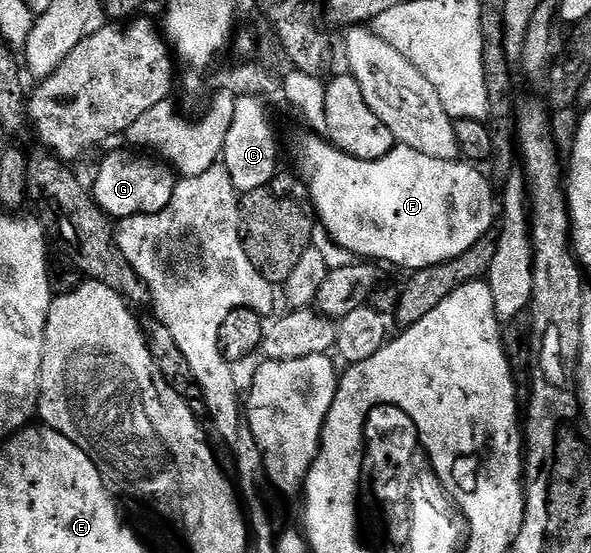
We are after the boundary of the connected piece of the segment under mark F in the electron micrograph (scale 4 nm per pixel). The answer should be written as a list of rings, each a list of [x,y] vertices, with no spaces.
[[[305,132],[296,134],[290,141],[290,153],[298,164],[296,173],[306,185],[310,184],[310,201],[321,228],[355,258],[411,265],[409,268],[414,271],[427,269],[464,255],[464,251],[489,234],[486,232],[490,228],[495,228],[496,193],[494,197],[495,190],[487,174],[478,170],[481,168],[462,159],[432,159],[432,155],[420,155],[420,151],[400,144],[395,144],[393,151],[380,159],[361,161],[334,148],[317,132]]]

